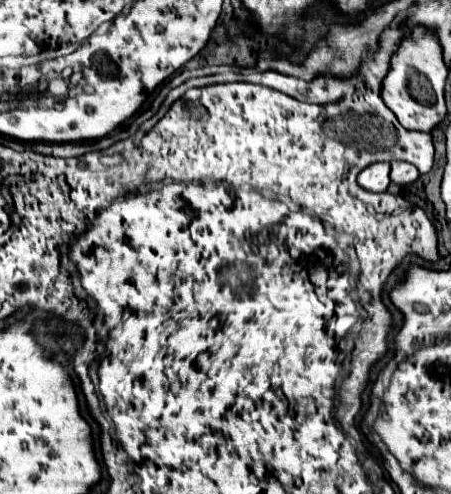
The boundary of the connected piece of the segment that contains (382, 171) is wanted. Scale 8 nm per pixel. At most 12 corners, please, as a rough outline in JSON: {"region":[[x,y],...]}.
{"region":[[376,162],[358,174],[370,192],[386,192],[390,164]]}

